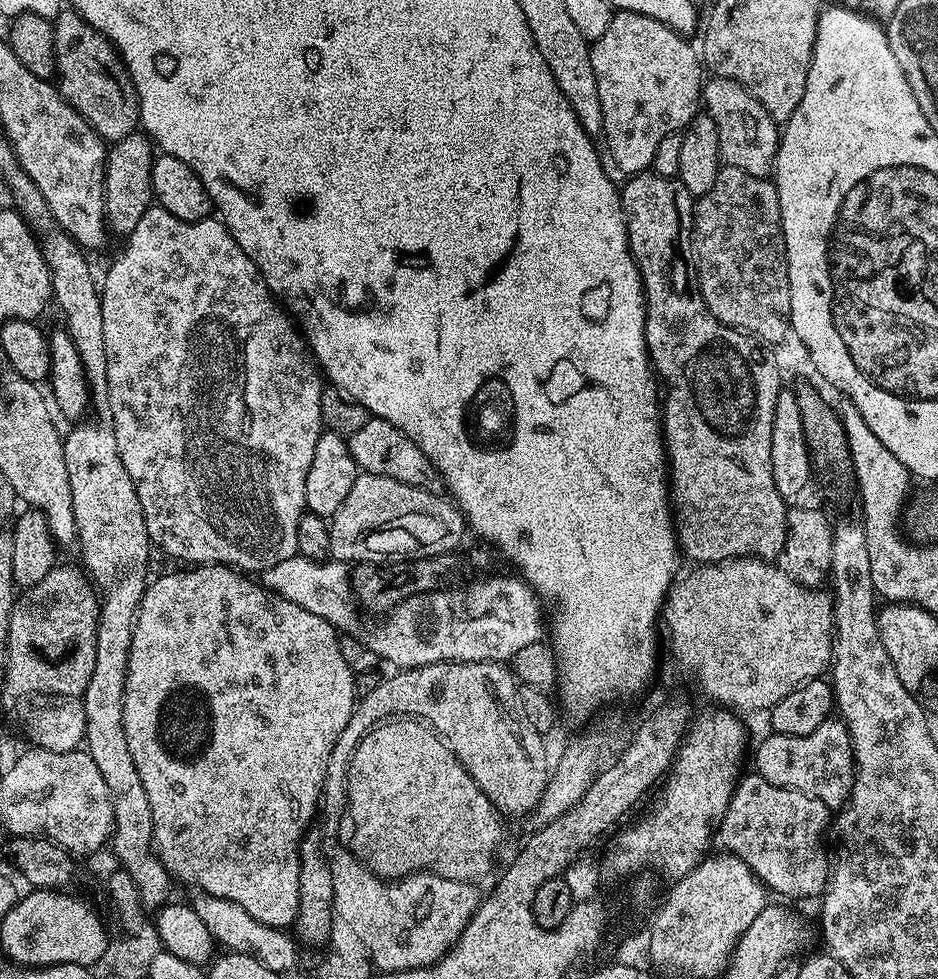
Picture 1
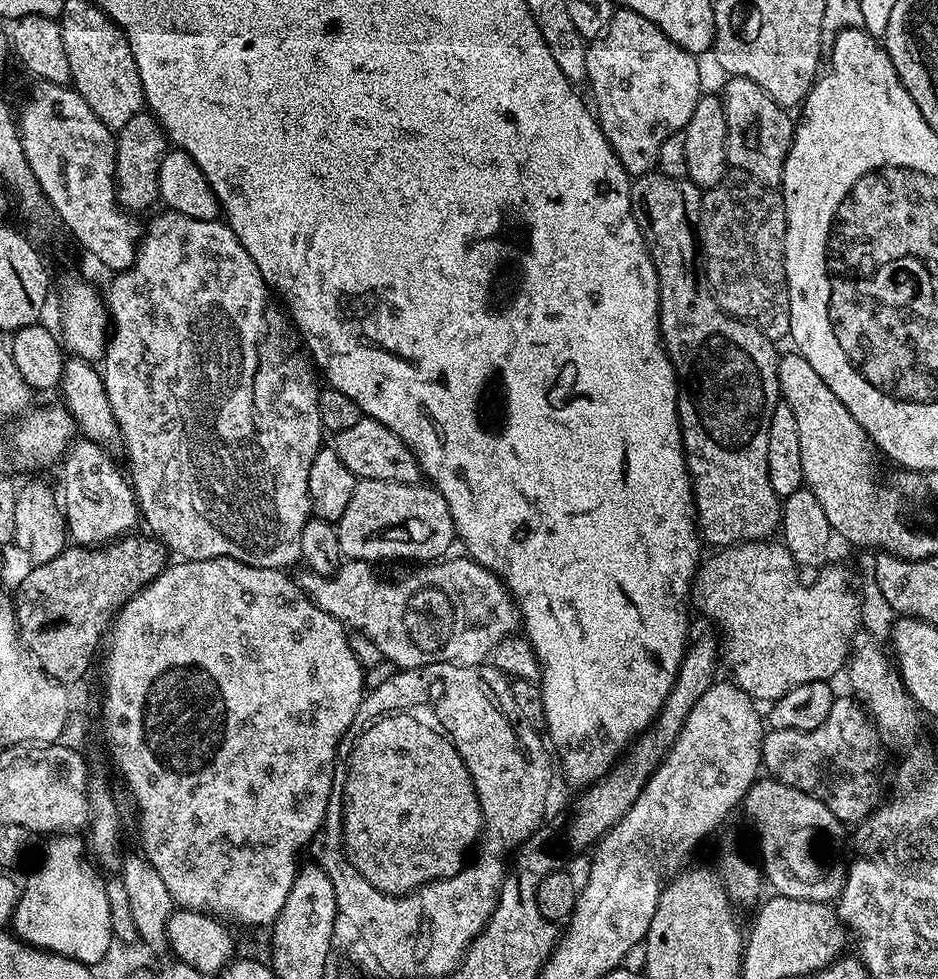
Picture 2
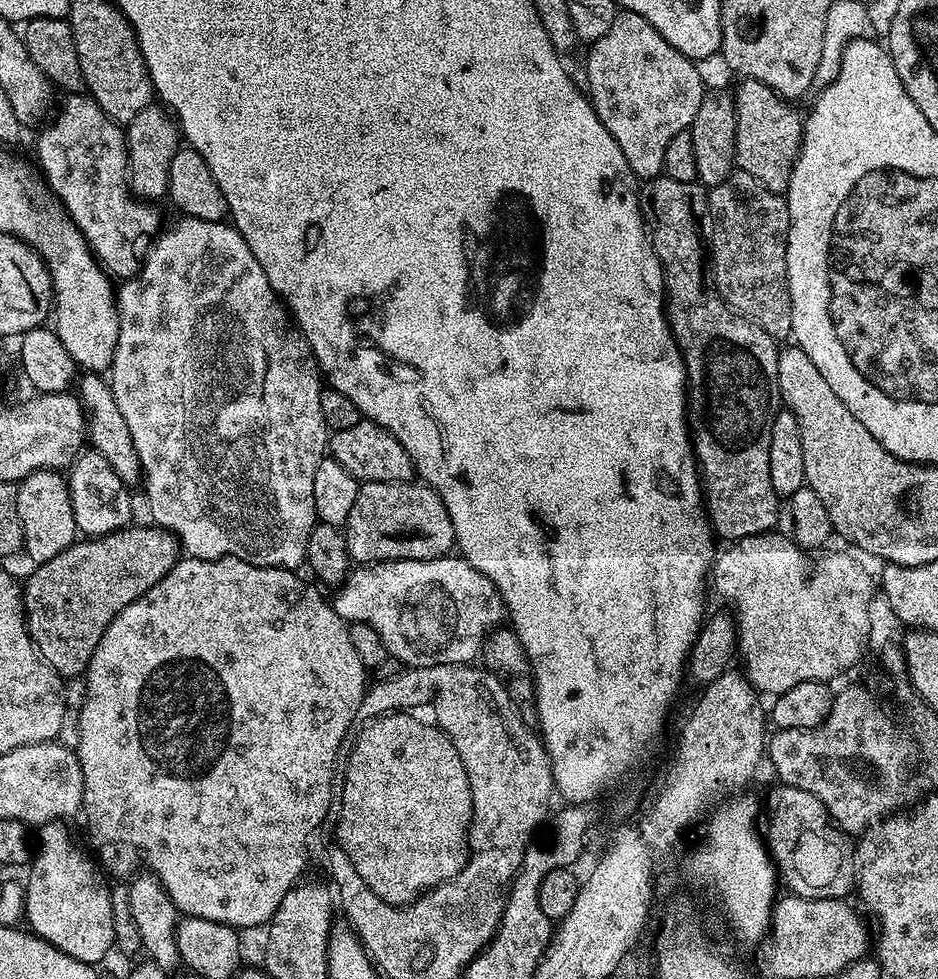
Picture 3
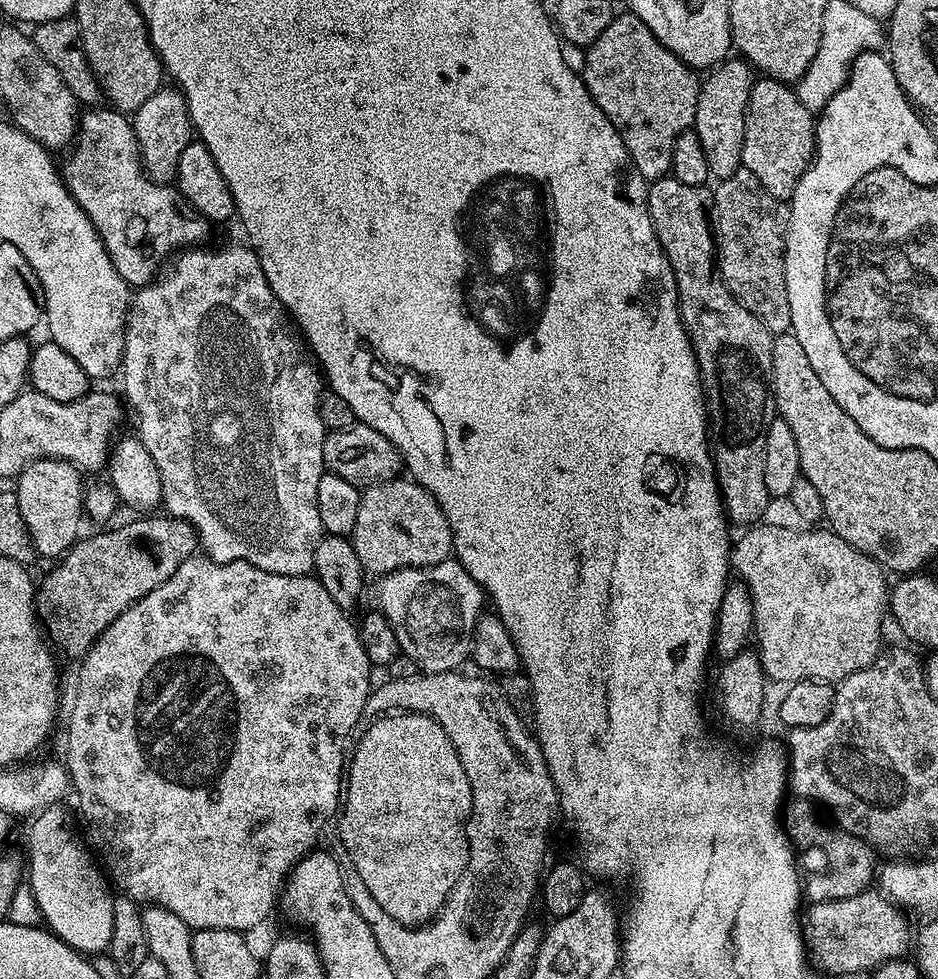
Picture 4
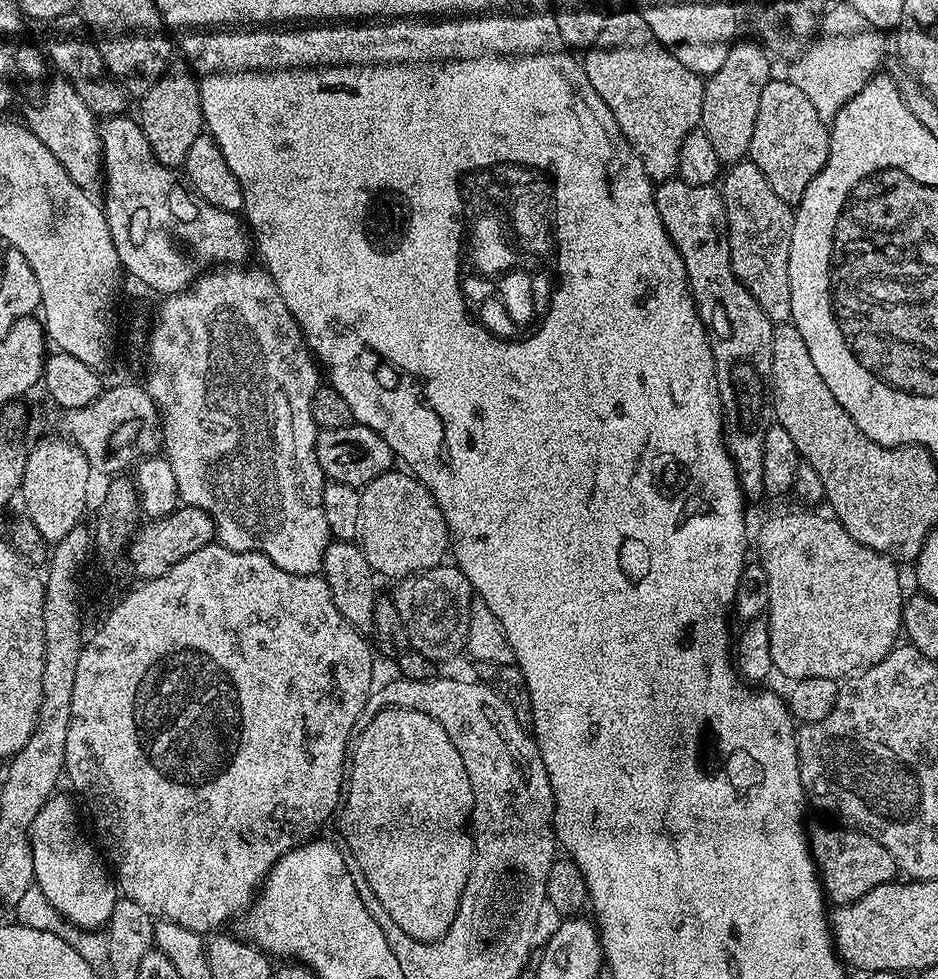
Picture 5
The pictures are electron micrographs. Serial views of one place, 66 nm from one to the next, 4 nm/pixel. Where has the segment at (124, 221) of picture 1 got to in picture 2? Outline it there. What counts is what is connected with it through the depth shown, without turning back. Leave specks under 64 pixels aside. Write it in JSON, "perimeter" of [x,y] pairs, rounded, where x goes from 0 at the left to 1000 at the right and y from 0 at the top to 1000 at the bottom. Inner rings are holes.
{"perimeter":[[[157,112],[150,114],[134,129],[126,132],[124,139],[124,206],[133,217],[150,219],[162,207],[167,207],[171,190],[170,178],[173,161],[181,154],[178,135],[171,130],[166,120]]]}

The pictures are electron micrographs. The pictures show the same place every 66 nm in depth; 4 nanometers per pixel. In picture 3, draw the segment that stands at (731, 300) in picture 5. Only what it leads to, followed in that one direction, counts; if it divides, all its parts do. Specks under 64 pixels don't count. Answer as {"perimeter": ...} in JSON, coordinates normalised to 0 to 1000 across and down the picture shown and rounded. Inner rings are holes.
{"perimeter":[[[705,178],[696,184],[686,185],[680,195],[682,220],[687,223],[691,244],[708,277],[712,332],[716,335],[716,344],[725,355],[733,383],[733,432],[740,465],[748,483],[748,502],[760,544],[764,549],[773,547],[773,553],[784,554],[796,547],[824,542],[828,538],[829,508],[825,496],[821,496],[819,461],[821,439],[829,420],[827,387],[832,361],[828,348],[817,341],[817,337],[785,319],[767,298],[757,293],[753,285],[753,250],[744,228],[744,217],[738,213],[742,203],[745,200],[747,203],[747,189],[719,186],[719,182]]]}

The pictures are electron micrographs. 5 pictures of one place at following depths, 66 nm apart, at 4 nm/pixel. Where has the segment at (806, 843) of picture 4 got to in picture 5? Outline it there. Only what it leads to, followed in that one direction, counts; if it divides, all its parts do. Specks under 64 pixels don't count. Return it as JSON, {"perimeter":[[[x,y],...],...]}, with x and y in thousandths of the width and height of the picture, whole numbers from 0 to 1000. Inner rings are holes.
{"perimeter":[[[890,844],[891,846],[870,846],[864,850],[864,865],[866,876],[870,879],[876,892],[876,902],[884,920],[888,924],[899,925],[909,923],[919,913],[932,909],[932,905],[950,903],[956,898],[957,884],[954,876],[932,856],[907,846]]]}

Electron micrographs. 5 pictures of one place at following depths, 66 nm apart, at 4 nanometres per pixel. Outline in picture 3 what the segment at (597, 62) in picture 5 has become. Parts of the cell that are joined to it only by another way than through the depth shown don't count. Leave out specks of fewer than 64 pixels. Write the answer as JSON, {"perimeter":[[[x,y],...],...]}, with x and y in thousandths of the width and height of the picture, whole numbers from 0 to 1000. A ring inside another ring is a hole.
{"perimeter":[[[668,10],[658,11],[655,27],[650,27],[650,31],[646,31],[646,35],[642,35],[642,39],[630,42],[628,49],[631,50],[627,53],[627,90],[625,86],[625,94],[630,101],[633,112],[642,125],[642,129],[646,129],[646,133],[650,133],[650,141],[655,141],[655,145],[659,145],[659,153],[663,153],[667,165],[672,165],[672,174],[678,179],[679,185],[696,184],[697,181],[707,177],[710,149],[722,137],[727,137],[737,132],[740,121],[744,116],[744,108],[748,108],[753,91],[751,91],[751,82],[746,79],[745,72],[742,70],[745,68],[739,62],[732,61],[726,53],[719,51],[719,47],[714,47],[714,43],[710,43],[706,39],[706,35],[701,35],[701,31],[697,31],[697,27],[693,27],[693,22],[689,22],[687,16]]]}

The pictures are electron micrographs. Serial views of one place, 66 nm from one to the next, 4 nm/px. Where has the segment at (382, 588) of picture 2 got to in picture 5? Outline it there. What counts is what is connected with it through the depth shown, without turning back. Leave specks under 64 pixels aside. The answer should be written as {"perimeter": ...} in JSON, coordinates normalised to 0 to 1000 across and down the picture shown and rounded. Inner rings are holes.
{"perimeter":[[[466,578],[456,580],[453,584],[445,584],[442,588],[432,588],[425,593],[422,606],[416,609],[418,618],[424,623],[424,631],[429,631],[431,647],[435,650],[434,661],[438,665],[450,668],[463,676],[478,674],[489,666],[496,665],[495,653],[499,642],[499,628],[505,612],[503,597],[485,578]]]}

